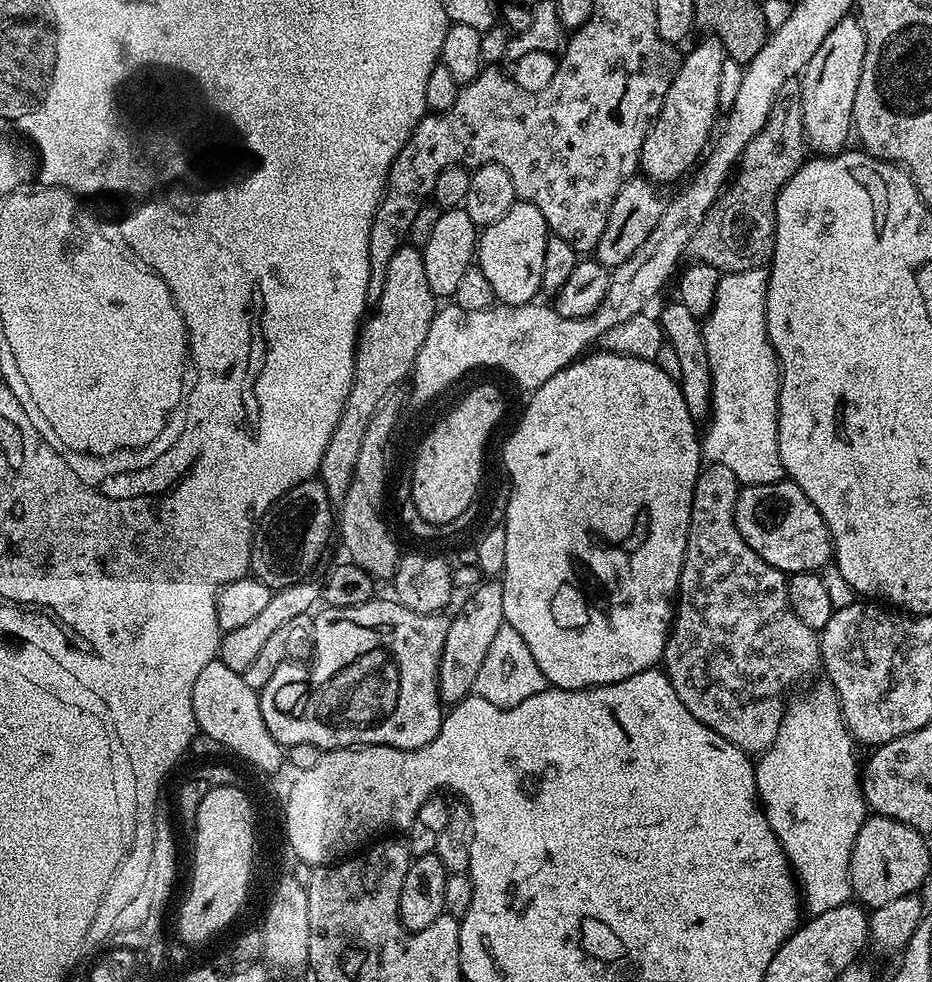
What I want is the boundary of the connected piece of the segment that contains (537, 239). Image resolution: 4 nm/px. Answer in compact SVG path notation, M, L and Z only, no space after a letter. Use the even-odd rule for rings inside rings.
M523 202L513 204L502 218L498 218L498 222L487 225L479 233L475 259L501 305L530 304L539 297L536 295L541 295L542 261L549 235L542 210Z

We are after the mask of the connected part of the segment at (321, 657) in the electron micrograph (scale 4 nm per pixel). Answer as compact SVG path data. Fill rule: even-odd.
M373 598L367 600L365 604L350 606L349 608L321 607L314 616L314 634L312 635L314 651L310 659L303 666L296 662L278 666L278 670L274 670L270 682L266 682L266 686L259 691L262 718L265 719L268 731L283 746L309 744L312 748L320 748L316 750L351 748L370 744L385 744L391 748L421 748L426 746L438 734L440 723L444 721L446 715L438 694L438 666L440 665L442 646L446 642L448 621L449 617L439 612L418 614L414 610L406 610L406 606L396 603L395 599L392 598L388 598L388 600Z

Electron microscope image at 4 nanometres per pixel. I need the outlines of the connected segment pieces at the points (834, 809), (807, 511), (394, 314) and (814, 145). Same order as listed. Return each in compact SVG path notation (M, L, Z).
M821 682L814 685L801 700L787 701L774 742L754 764L756 794L770 822L770 830L774 830L782 850L788 856L803 907L814 916L826 910L834 910L834 906L849 903L854 896L850 878L850 854L854 850L854 838L858 838L858 830L862 830L870 812L864 803L862 760L856 757L856 748L857 741L853 740L851 732L844 725L838 694L831 684Z
M785 478L773 484L741 487L736 499L734 518L738 534L742 534L749 546L779 572L819 573L829 567L833 559L832 539L826 522L822 522L822 514L814 510L814 502L802 494L793 480Z
M402 246L390 258L390 266L386 270L386 282L379 285L380 297L375 297L374 307L370 315L363 321L360 335L356 341L356 361L354 362L354 378L350 386L350 394L346 398L346 406L342 410L342 418L338 418L338 426L334 426L334 434L326 446L326 454L322 454L318 479L323 484L326 494L333 502L346 498L346 490L350 490L350 478L354 478L354 466L358 462L358 450L362 447L362 434L366 434L366 426L373 414L389 399L388 396L400 383L409 379L415 359L426 341L427 331L438 311L437 297L432 295L426 280L426 266L423 264L424 253L416 246Z
M847 18L830 30L799 77L804 134L813 153L835 156L845 151L844 143L854 132L852 111L858 77L862 74L862 58L866 58L866 34L859 19Z

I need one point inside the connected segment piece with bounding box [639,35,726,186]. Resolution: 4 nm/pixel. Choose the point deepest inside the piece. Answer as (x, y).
(679, 137)

